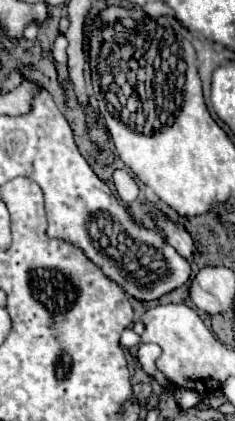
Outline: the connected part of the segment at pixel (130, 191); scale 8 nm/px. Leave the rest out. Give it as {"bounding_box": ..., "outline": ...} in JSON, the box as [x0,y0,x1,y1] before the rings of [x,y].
{"bounding_box":[112,168,138,202],"outline":[[[118,168],[112,174],[112,182],[118,190],[118,196],[122,202],[134,202],[138,196],[138,186],[134,182],[134,178],[130,176],[130,172],[126,168]]]}

